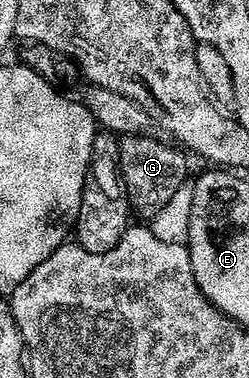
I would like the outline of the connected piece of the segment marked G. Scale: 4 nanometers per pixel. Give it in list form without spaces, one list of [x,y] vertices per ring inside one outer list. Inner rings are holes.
[[[123,135],[118,145],[118,169],[126,186],[126,196],[130,202],[131,212],[135,216],[152,217],[172,201],[172,193],[186,182],[186,159],[177,146],[152,136]]]

